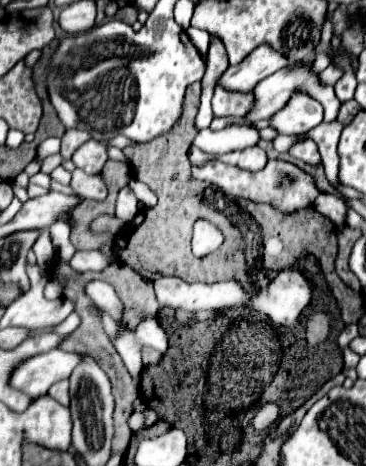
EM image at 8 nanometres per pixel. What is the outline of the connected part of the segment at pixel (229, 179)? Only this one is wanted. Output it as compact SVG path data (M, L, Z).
M270 159L268 165L258 171L258 173L250 173L250 171L242 171L238 167L226 165L222 161L206 161L202 167L194 165L192 167L192 179L202 179L208 181L216 187L220 187L228 197L246 197L258 203L268 203L280 211L294 211L294 209L302 209L314 203L314 199L318 197L318 189L314 185L314 179L310 175L306 175L302 169L298 169L292 163L286 161L274 161Z

